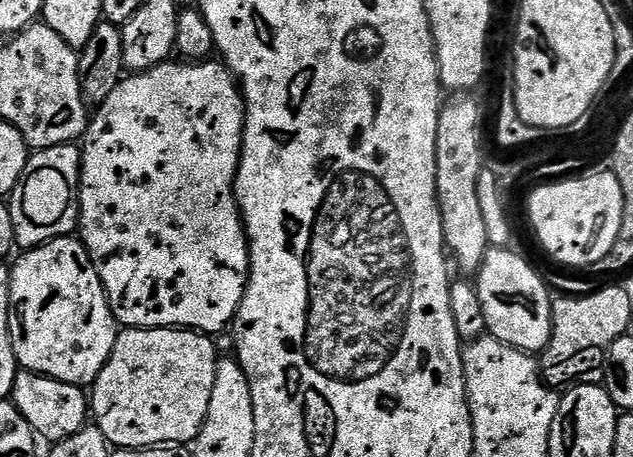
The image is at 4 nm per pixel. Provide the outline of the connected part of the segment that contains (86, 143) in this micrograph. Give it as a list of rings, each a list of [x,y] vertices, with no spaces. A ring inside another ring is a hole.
[[[167,61],[161,63],[158,67],[154,67],[151,71],[131,74],[129,77],[123,78],[117,85],[116,89],[112,89],[112,93],[108,93],[108,97],[97,108],[98,116],[89,120],[86,133],[80,143],[82,152],[82,178],[78,184],[78,227],[80,228],[80,241],[86,247],[86,252],[90,255],[90,260],[94,262],[94,267],[98,271],[98,276],[102,282],[103,289],[106,290],[106,298],[110,301],[110,308],[114,314],[114,318],[118,320],[123,328],[133,330],[154,330],[160,327],[168,327],[171,329],[187,329],[197,330],[206,335],[217,335],[226,325],[226,323],[235,315],[238,305],[242,299],[242,291],[244,285],[242,283],[242,251],[234,245],[234,234],[240,231],[238,222],[238,206],[236,198],[236,182],[238,175],[238,167],[241,163],[242,144],[245,140],[245,120],[246,120],[246,99],[242,93],[234,73],[230,71],[223,62],[210,63],[204,61],[195,65],[187,65],[185,62],[174,63],[175,61]],[[174,83],[179,83],[178,91],[182,95],[174,95]]]

